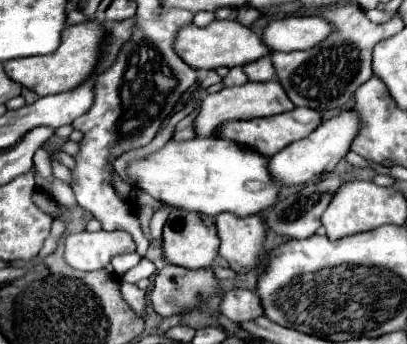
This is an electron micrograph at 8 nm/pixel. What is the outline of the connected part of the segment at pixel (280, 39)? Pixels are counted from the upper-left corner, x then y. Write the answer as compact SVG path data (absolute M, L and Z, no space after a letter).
M289 16L281 20L273 20L263 30L263 42L271 50L293 52L307 50L321 44L321 40L333 34L333 24L319 16Z

